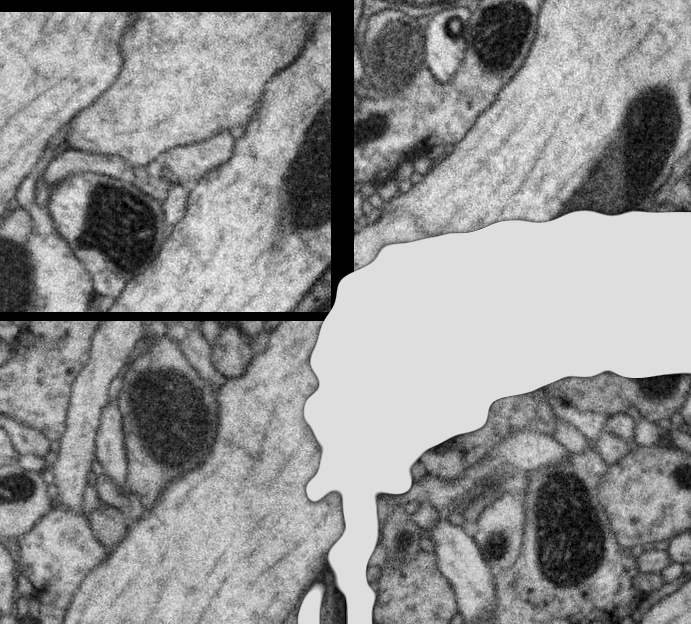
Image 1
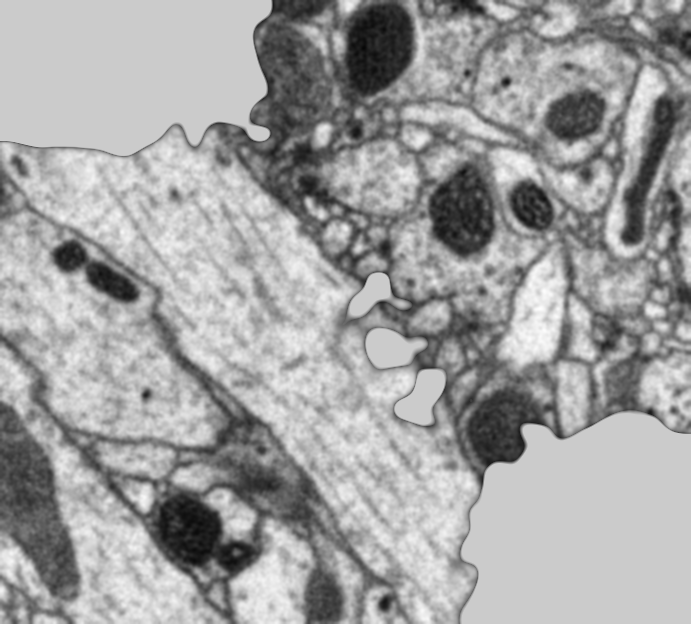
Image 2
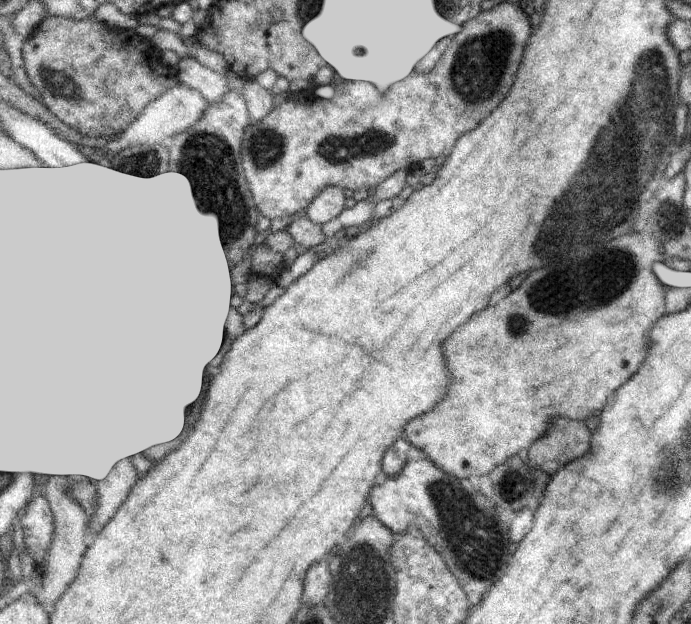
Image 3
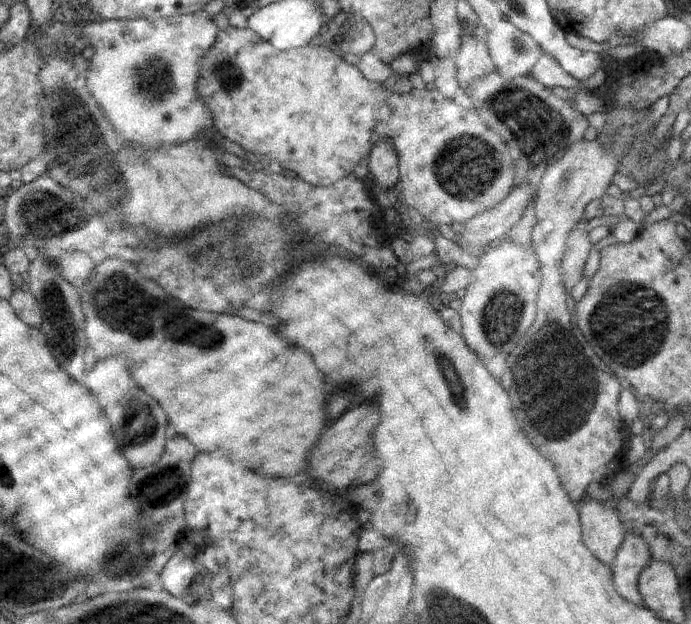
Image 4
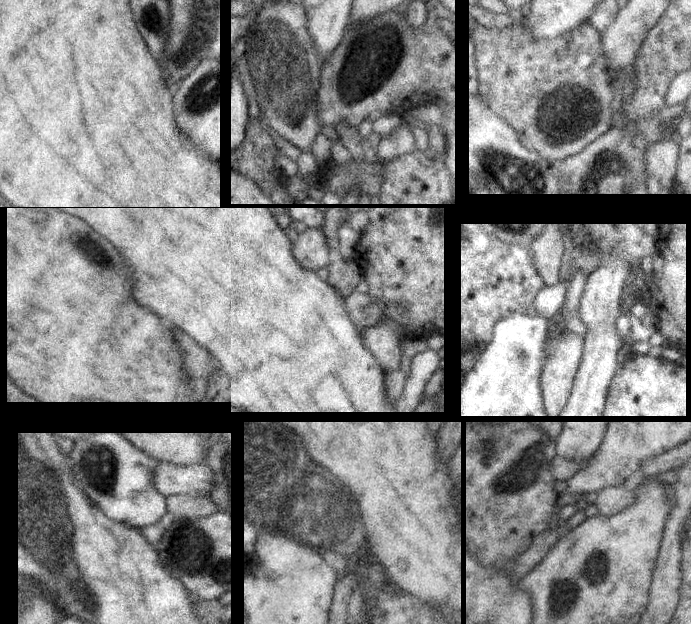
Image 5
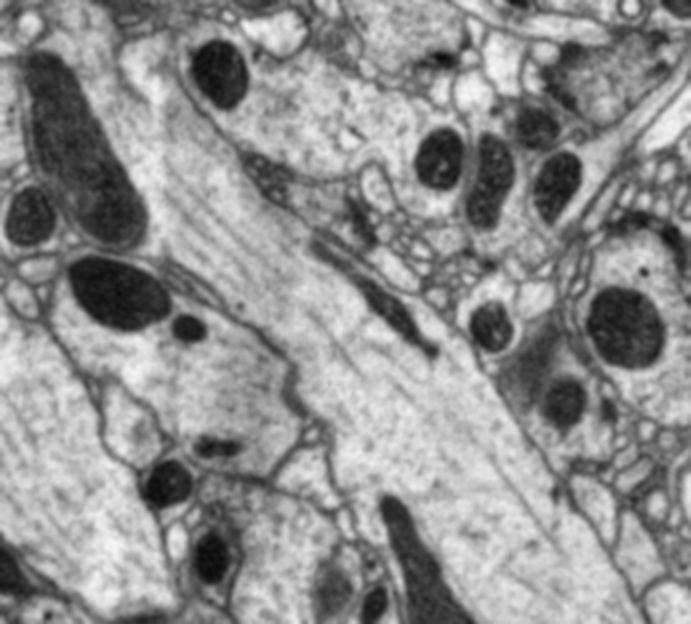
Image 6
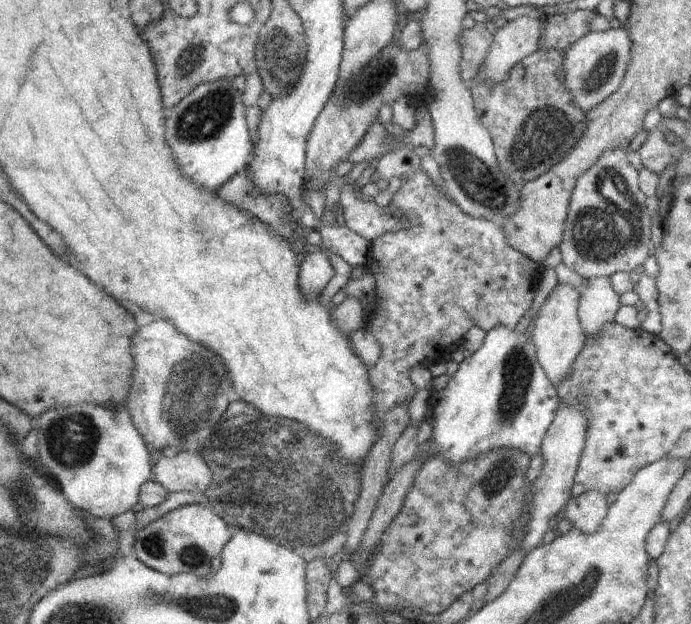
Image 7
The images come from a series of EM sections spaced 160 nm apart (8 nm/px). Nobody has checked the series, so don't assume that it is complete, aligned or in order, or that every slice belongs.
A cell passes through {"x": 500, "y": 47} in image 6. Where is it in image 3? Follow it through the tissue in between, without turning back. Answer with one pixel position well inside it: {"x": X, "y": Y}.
{"x": 180, "y": 108}

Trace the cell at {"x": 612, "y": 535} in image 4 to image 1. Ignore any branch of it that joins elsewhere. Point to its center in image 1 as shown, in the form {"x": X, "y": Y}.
{"x": 109, "y": 452}

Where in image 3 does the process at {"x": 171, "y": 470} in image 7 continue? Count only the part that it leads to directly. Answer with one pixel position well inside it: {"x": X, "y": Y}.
{"x": 566, "y": 440}

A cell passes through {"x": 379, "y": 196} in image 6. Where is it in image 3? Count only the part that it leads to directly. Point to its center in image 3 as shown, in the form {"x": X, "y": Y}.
{"x": 330, "y": 202}

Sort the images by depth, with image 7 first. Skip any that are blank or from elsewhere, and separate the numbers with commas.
7, 5, 2, 1, 3, 6, 4

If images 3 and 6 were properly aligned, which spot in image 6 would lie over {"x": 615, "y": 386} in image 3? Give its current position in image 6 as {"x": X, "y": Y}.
{"x": 75, "y": 386}

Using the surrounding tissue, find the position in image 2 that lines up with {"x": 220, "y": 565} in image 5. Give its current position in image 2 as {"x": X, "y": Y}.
{"x": 202, "y": 549}

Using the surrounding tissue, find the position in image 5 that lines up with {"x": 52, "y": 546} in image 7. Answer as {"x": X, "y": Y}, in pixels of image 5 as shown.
{"x": 70, "y": 562}

